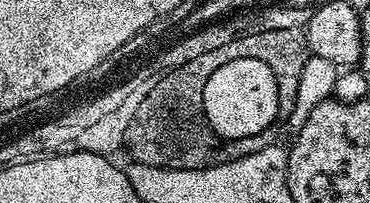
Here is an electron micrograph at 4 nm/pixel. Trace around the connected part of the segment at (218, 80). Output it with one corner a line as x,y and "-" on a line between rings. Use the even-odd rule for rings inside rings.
235,59
234,62
224,64
211,79
207,81
206,104
213,124
223,133
230,136
242,134
258,135
267,126
278,120
279,98
276,95
275,75
267,64
257,59

